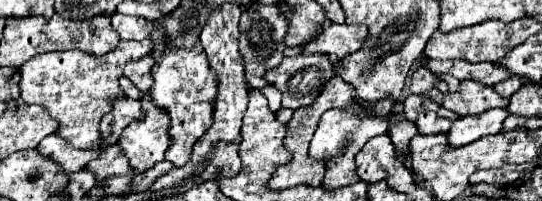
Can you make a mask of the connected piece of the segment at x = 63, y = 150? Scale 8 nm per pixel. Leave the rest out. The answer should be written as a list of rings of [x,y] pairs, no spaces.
[[[58,135],[46,137],[38,147],[36,147],[44,157],[52,159],[62,167],[62,171],[70,177],[72,173],[84,169],[84,165],[100,155],[100,149],[90,151],[90,149],[74,149],[70,143],[60,139]]]

